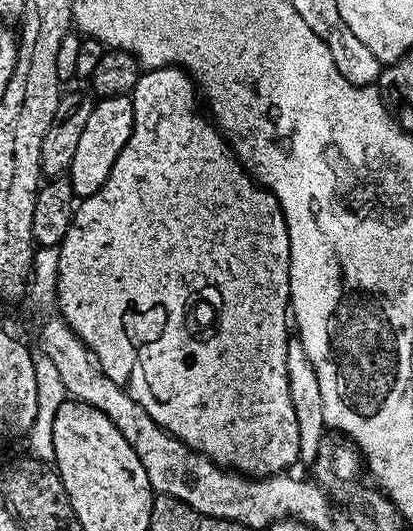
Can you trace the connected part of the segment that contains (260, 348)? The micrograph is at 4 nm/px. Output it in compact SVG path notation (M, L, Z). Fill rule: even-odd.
M157 67L144 70L140 74L137 85L130 95L108 95L96 102L93 113L89 113L89 122L86 123L85 129L81 133L81 138L73 157L73 165L69 172L69 178L76 196L91 196L84 203L82 200L76 206L73 221L65 233L63 242L58 246L59 293L57 296L57 311L61 318L73 329L73 333L77 333L77 337L81 337L81 341L85 341L85 345L98 357L104 373L113 381L117 381L117 385L121 385L123 390L129 393L129 397L133 397L133 401L137 401L137 405L141 405L141 409L145 409L145 413L149 413L149 417L153 417L153 421L157 421L157 425L164 427L171 435L177 436L191 450L200 451L203 455L207 455L214 463L219 464L224 469L234 469L240 475L250 475L252 477L278 475L300 462L298 455L297 416L293 411L293 402L289 393L289 377L286 376L286 347L289 338L287 327L289 331L289 304L291 301L291 290L289 289L289 229L285 225L283 210L275 194L268 191L267 188L259 186L252 179L251 174L244 169L243 164L235 156L230 143L223 138L223 132L215 126L214 122L204 112L204 116L199 112L198 102L200 103L200 100L197 98L197 88L191 76L182 67ZM131 135L135 139L143 139L147 135L147 143L132 143L130 140Z

